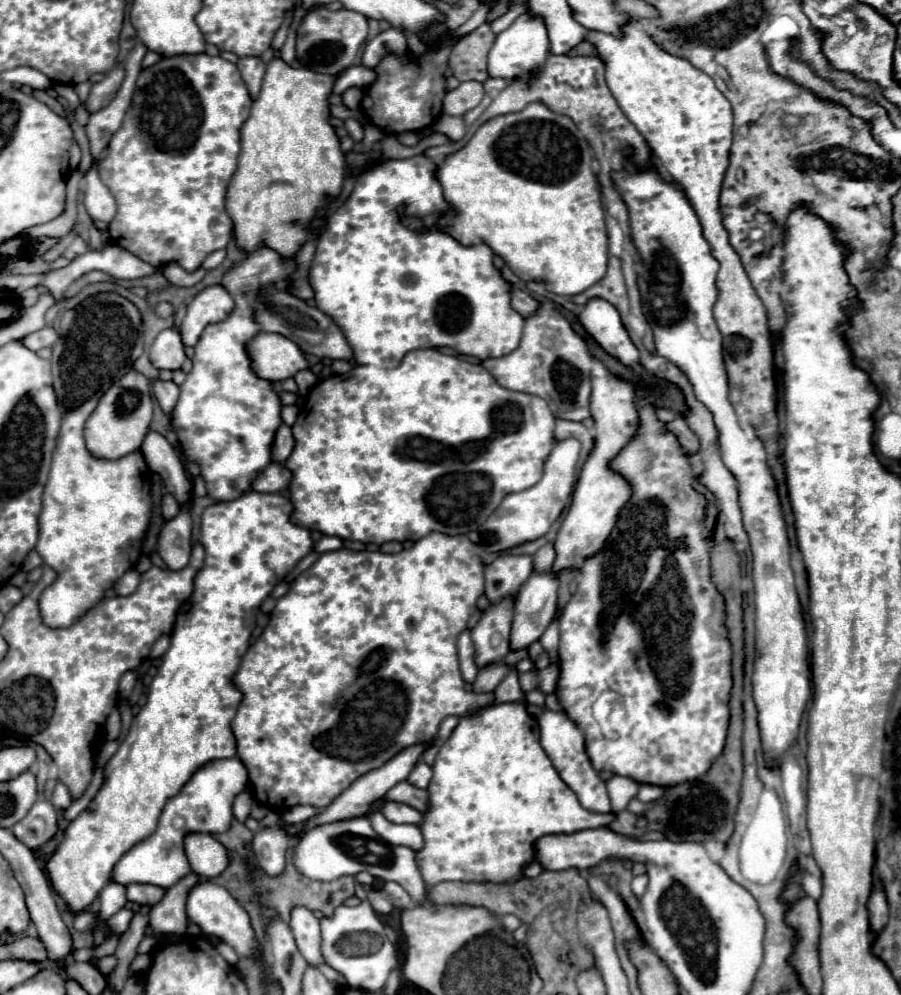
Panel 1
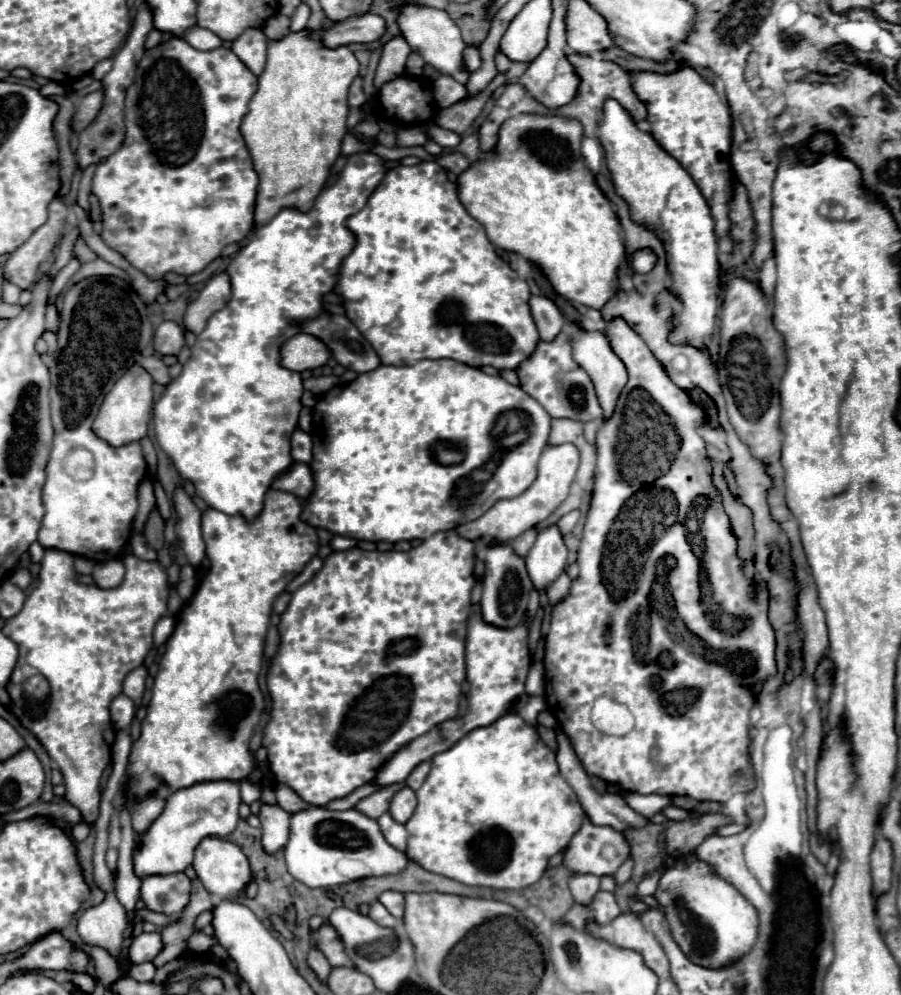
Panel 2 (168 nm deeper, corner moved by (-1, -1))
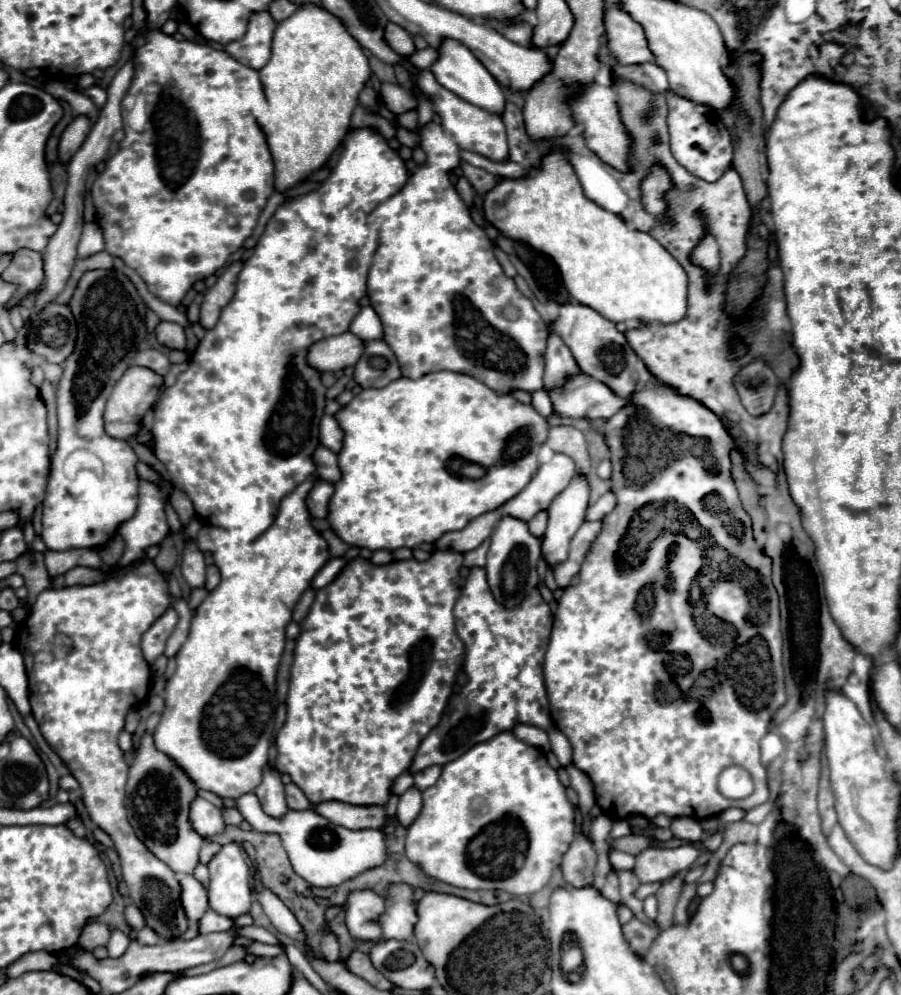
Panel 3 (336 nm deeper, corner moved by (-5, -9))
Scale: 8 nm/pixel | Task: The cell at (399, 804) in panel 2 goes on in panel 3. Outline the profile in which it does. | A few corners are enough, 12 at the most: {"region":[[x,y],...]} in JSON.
{"region":[[410,787],[400,795],[398,823],[410,827],[420,815],[422,793]]}

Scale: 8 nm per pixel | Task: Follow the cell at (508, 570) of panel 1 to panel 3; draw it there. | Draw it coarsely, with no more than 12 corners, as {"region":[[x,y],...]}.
{"region":[[546,511],[538,513],[528,529],[534,537],[542,537],[546,531]]}

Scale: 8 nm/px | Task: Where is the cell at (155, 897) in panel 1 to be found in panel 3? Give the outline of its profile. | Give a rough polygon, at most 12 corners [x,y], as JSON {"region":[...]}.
{"region":[[192,875],[180,877],[180,903],[190,923],[208,909],[206,891]]}

